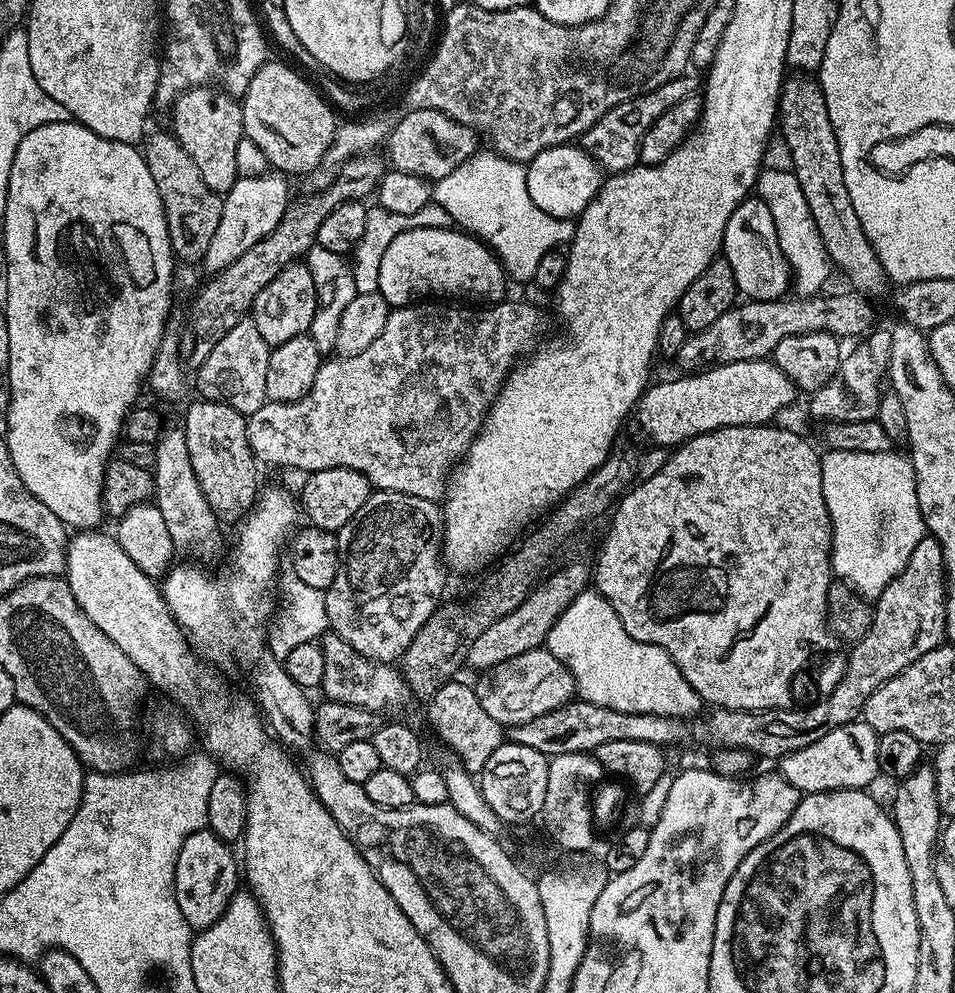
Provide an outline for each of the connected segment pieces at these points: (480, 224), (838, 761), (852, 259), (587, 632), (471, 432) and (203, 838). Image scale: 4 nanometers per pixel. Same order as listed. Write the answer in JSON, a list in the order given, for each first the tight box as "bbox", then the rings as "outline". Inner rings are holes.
[{"bbox":[432,150,576,281],"outline":[[[491,150],[477,151],[475,156],[466,158],[462,166],[450,170],[446,178],[435,181],[432,199],[436,206],[446,212],[453,225],[467,230],[495,253],[503,264],[504,271],[513,281],[514,279],[534,281],[534,270],[538,270],[538,262],[542,262],[546,254],[571,245],[572,239],[576,236],[575,219],[559,220],[546,214],[546,210],[538,210],[538,206],[534,206],[534,198],[530,198],[528,189],[527,167],[519,160],[499,156]]]},{"bbox":[778,718,881,794],"outline":[[[857,718],[851,724],[838,726],[838,730],[830,730],[830,734],[818,738],[818,742],[810,742],[810,746],[802,746],[802,750],[781,756],[778,772],[789,788],[796,789],[800,794],[829,792],[839,788],[864,790],[875,776],[881,775],[878,764],[879,740],[878,733],[863,719]]]},{"bbox":[778,74,890,298],"outline":[[[792,74],[785,79],[784,85],[780,87],[780,106],[778,109],[778,132],[784,135],[784,144],[788,147],[788,156],[792,159],[790,164],[791,171],[796,173],[798,178],[798,186],[802,186],[802,194],[806,198],[806,206],[810,206],[810,214],[814,218],[814,226],[818,226],[818,234],[822,234],[822,242],[826,246],[828,251],[828,258],[832,261],[833,265],[841,272],[846,279],[849,280],[851,291],[865,297],[865,298],[877,298],[884,291],[890,287],[890,281],[887,274],[884,272],[882,262],[878,258],[878,254],[874,250],[874,246],[870,246],[870,242],[866,238],[866,230],[862,230],[862,222],[858,222],[858,213],[854,210],[854,202],[850,202],[850,190],[846,190],[846,183],[842,172],[842,159],[838,150],[838,138],[834,134],[834,126],[830,126],[830,118],[828,117],[828,111],[826,110],[826,98],[822,94],[820,89],[819,79],[813,78],[808,74]]]},{"bbox":[546,590,701,718],"outline":[[[595,590],[580,592],[562,610],[548,634],[546,647],[558,662],[568,667],[579,699],[586,702],[610,706],[610,710],[681,718],[695,717],[701,711],[700,696],[686,682],[670,654],[658,646],[630,638],[614,606]]]},{"bbox":[247,298,539,501],"outline":[[[505,298],[499,303],[489,303],[487,306],[453,306],[448,302],[417,302],[407,307],[393,307],[389,317],[386,318],[386,326],[382,326],[382,334],[378,334],[378,338],[374,338],[374,342],[370,342],[370,346],[362,350],[362,354],[328,358],[332,360],[325,359],[314,378],[314,386],[310,386],[310,390],[302,399],[294,402],[268,400],[253,416],[247,417],[250,450],[261,465],[277,464],[280,468],[297,468],[300,474],[331,468],[349,468],[362,473],[373,489],[439,501],[445,495],[452,469],[472,445],[472,440],[480,431],[480,425],[484,423],[484,417],[488,415],[489,408],[495,402],[504,379],[508,377],[521,357],[537,347],[536,339],[539,336],[539,310],[532,304],[523,304],[522,301],[511,300],[511,298]]]},{"bbox":[174,830,238,930],"outline":[[[207,830],[190,834],[186,842],[182,842],[182,850],[178,850],[178,862],[174,870],[174,890],[178,898],[178,910],[182,910],[182,918],[193,928],[199,930],[209,928],[226,910],[226,906],[232,900],[232,896],[238,891],[236,884],[236,872],[238,876],[238,860],[232,857],[232,852],[225,841],[220,840],[212,832]]]}]

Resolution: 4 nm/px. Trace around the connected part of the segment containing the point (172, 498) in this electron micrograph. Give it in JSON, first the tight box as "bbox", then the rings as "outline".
{"bbox":[150,431,221,556],"outline":[[[165,431],[154,445],[156,461],[150,464],[152,487],[154,489],[154,507],[162,510],[162,519],[166,521],[166,530],[170,530],[173,549],[189,552],[192,556],[216,556],[220,552],[221,521],[216,512],[206,502],[202,486],[190,466],[190,450],[186,450],[186,438],[183,431]]]}

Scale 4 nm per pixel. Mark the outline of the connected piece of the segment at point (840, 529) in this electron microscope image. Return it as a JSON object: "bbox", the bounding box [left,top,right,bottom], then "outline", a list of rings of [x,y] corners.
{"bbox":[820,450,926,602],"outline":[[[828,450],[820,457],[820,465],[822,466],[822,494],[824,495],[826,510],[830,514],[830,522],[832,523],[832,575],[837,581],[847,584],[848,587],[855,590],[868,602],[875,601],[876,597],[882,594],[882,590],[886,590],[886,586],[890,581],[904,569],[906,562],[910,562],[910,554],[913,552],[914,546],[918,546],[918,542],[922,542],[922,538],[926,534],[924,519],[918,506],[916,472],[912,469],[911,459],[907,455],[899,456],[898,452],[893,450],[883,452],[882,454],[866,454],[865,452],[847,452],[846,450],[834,452]]]}

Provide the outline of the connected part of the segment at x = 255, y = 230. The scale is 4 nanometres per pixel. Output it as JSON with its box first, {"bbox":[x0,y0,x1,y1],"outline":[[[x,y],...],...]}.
{"bbox":[202,174,290,274],"outline":[[[280,174],[242,176],[236,179],[231,190],[223,193],[222,218],[218,218],[218,230],[214,230],[214,238],[210,238],[210,246],[206,246],[202,261],[202,268],[208,274],[222,271],[230,266],[230,262],[238,262],[238,258],[242,258],[250,246],[262,242],[262,238],[276,229],[290,203],[287,182]]]}

